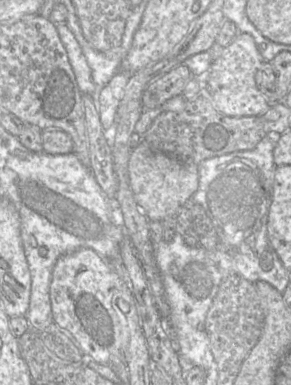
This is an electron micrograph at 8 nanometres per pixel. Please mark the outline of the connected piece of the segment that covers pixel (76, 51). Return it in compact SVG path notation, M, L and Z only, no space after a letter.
M66 23L57 24L57 30L67 51L80 91L82 94L92 95L97 85L92 79L91 69L80 44Z

